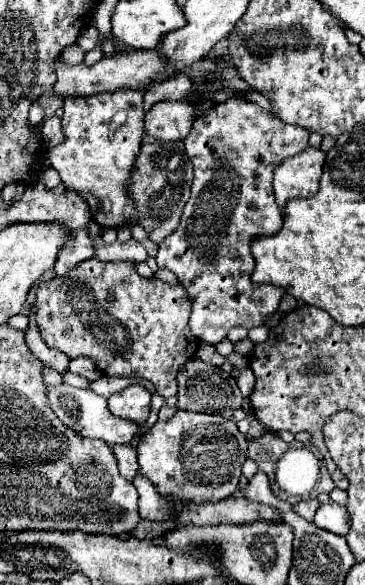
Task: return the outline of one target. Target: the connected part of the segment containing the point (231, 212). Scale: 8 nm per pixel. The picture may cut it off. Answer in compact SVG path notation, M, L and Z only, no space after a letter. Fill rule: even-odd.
M228 100L204 112L204 118L198 118L194 122L192 132L184 138L184 146L194 166L192 192L182 210L176 232L172 232L160 244L156 262L160 268L172 270L184 290L188 290L188 298L192 298L192 314L188 322L192 334L200 342L216 344L224 340L228 330L234 326L248 330L262 326L264 320L278 310L280 300L286 296L284 288L276 288L274 284L256 284L250 280L250 274L254 270L250 244L254 238L272 236L282 228L284 216L272 192L274 168L284 158L296 156L304 148L308 148L308 130L304 130L302 126L286 124L270 112L260 112L252 102Z

